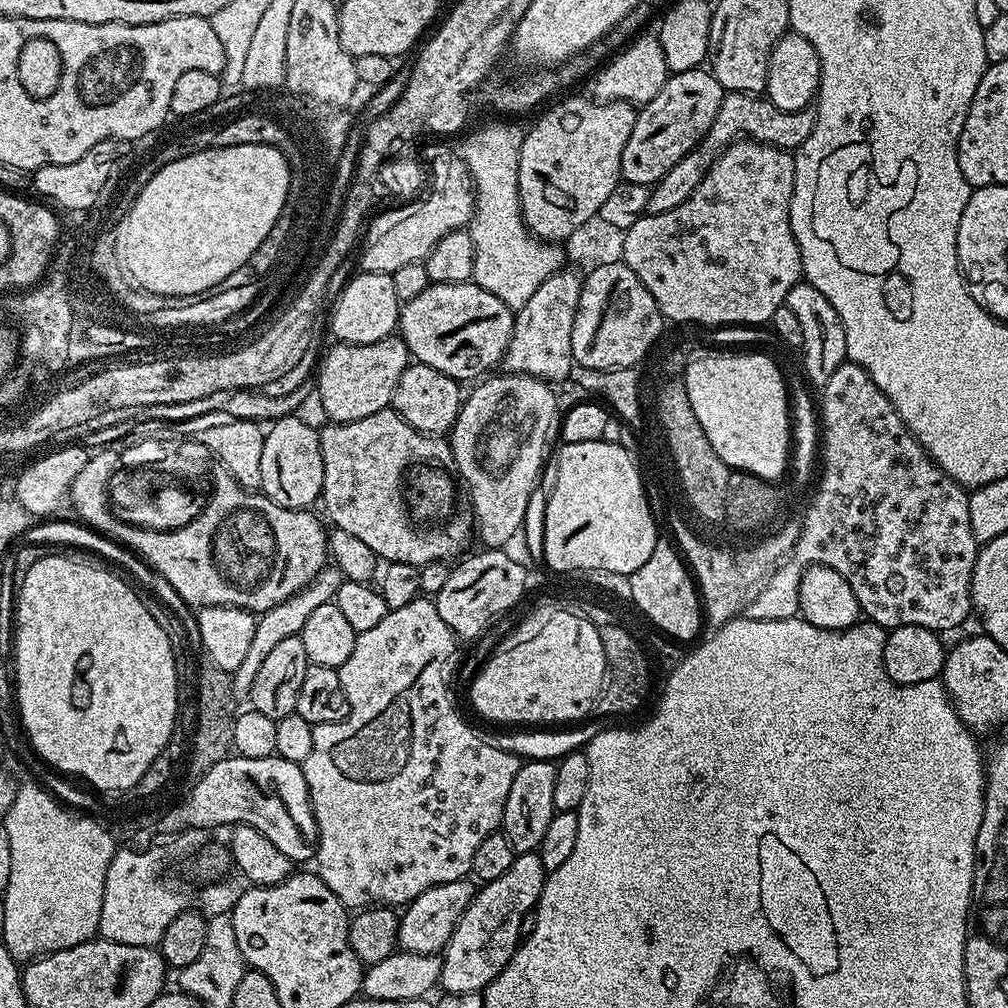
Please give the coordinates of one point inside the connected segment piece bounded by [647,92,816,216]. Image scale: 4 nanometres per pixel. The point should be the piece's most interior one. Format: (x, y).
(743, 114)

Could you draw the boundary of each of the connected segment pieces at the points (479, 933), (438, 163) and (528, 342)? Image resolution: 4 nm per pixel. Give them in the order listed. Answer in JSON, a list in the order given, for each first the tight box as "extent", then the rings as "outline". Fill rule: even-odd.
[{"extent":[439,851,546,993],"outline":[[[539,851],[522,852],[510,862],[510,870],[502,878],[487,881],[484,888],[473,895],[470,906],[462,914],[448,946],[442,953],[439,987],[445,993],[478,992],[484,988],[510,962],[522,939],[520,927],[529,919],[544,889],[546,873]]]},{"extent":[358,152,476,276],"outline":[[[448,152],[442,153],[433,164],[431,161],[430,178],[431,174],[432,189],[429,190],[428,196],[422,197],[421,200],[413,199],[411,202],[401,203],[399,205],[401,208],[394,208],[398,206],[385,207],[367,221],[362,233],[362,243],[358,248],[359,271],[391,276],[392,272],[401,266],[421,263],[447,232],[453,232],[455,228],[467,229],[468,223],[472,221],[472,211],[476,205],[476,190],[472,186],[472,175],[466,166],[463,155],[451,156]]]},{"extent":[503,270,581,381],"outline":[[[569,270],[554,273],[515,313],[512,321],[512,337],[504,351],[503,367],[510,372],[537,376],[539,380],[567,381],[572,375],[574,361],[570,346],[570,330],[574,326],[574,314],[580,297],[581,277]]]}]

